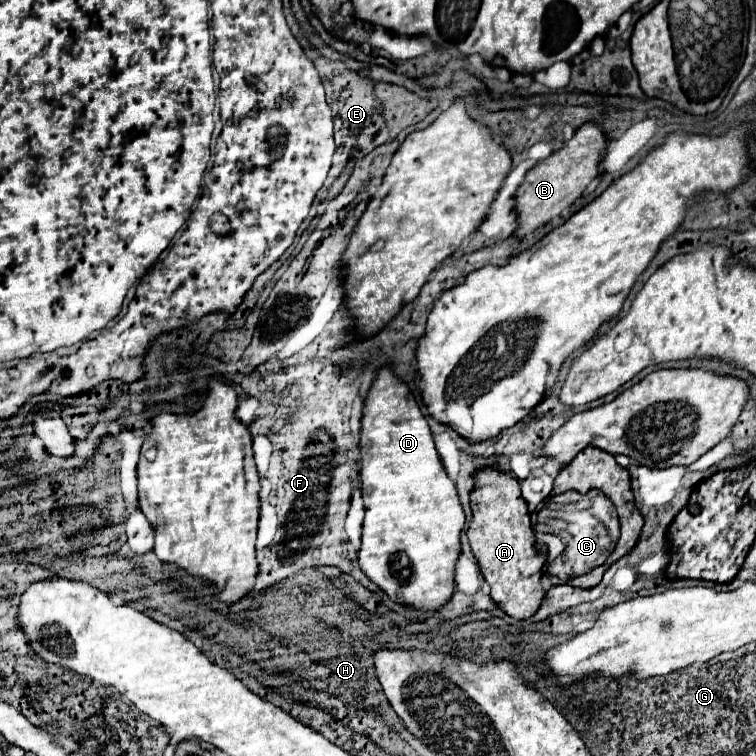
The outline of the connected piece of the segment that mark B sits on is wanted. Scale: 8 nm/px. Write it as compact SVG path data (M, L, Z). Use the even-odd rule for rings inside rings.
M584 124L578 128L574 138L558 152L536 164L520 184L520 188L514 194L514 210L518 216L518 228L514 232L516 238L524 238L526 234L534 232L536 228L544 226L552 218L560 216L560 212L574 204L576 198L580 198L586 188L598 178L598 164L602 160L602 152L606 150L606 136L596 124Z

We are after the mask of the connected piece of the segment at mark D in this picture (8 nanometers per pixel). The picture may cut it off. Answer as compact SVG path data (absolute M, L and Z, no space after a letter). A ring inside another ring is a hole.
M382 368L366 396L366 402L364 402L364 410L362 410L362 430L360 430L360 454L362 454L362 470L360 470L360 480L362 480L362 496L364 496L364 506L366 506L366 518L364 518L364 528L362 528L362 548L358 552L358 560L360 560L360 568L366 572L366 576L378 584L380 590L384 590L390 600L402 604L402 606L408 606L408 608L414 608L414 610L440 610L442 606L446 606L450 600L452 600L452 594L456 590L456 582L454 582L454 568L456 568L456 562L458 562L458 556L460 556L460 532L464 528L464 510L460 506L460 500L458 500L458 494L456 494L456 486L454 482L448 478L440 458L438 458L438 452L434 448L434 438L432 438L432 432L428 428L428 422L426 418L422 416L414 396L410 394L408 386L404 382L400 382L390 368Z

